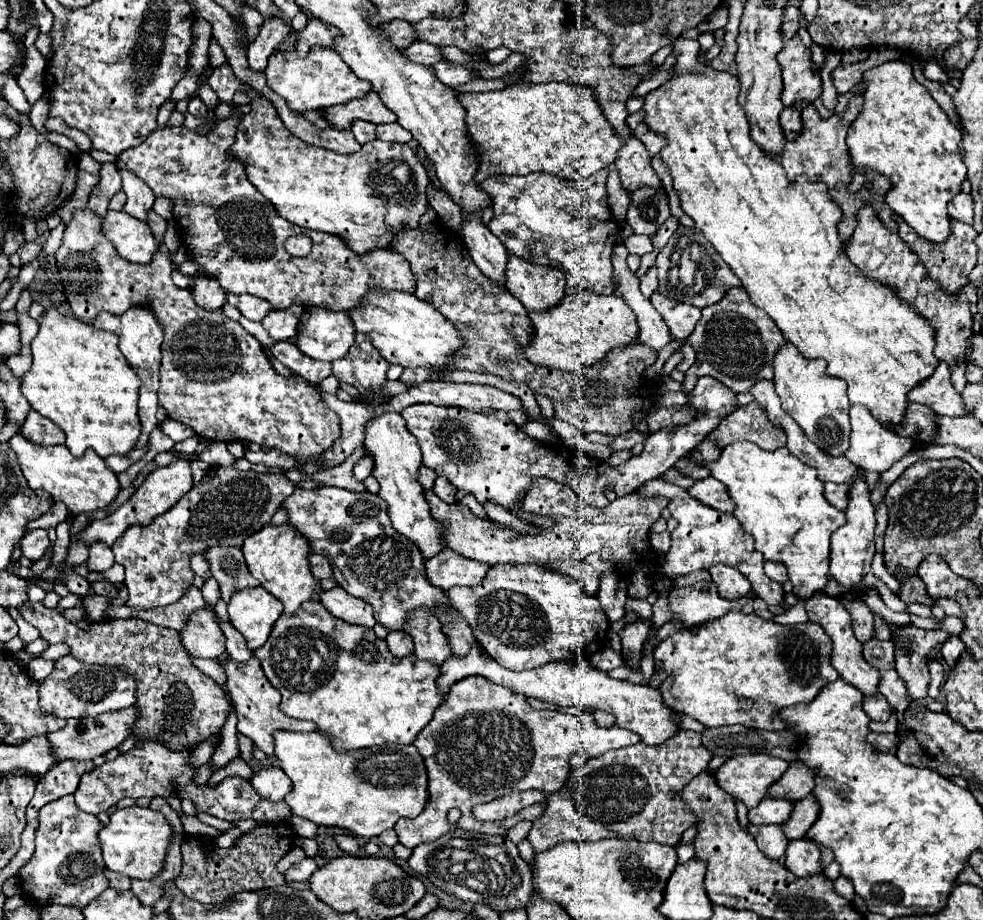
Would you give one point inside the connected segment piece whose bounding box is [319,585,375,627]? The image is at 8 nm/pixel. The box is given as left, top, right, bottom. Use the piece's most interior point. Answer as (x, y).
(339, 603)

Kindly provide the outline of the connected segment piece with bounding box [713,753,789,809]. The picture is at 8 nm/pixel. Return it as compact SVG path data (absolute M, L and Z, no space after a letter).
M739 755L727 759L713 775L717 785L727 791L735 801L753 809L765 797L767 787L777 781L789 763L771 755Z

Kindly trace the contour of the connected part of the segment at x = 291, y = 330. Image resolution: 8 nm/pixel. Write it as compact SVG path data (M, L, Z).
M291 305L287 309L271 311L271 315L265 315L265 319L261 323L263 323L265 331L271 335L271 339L283 341L283 339L291 339L297 335L301 315L303 315L303 307Z

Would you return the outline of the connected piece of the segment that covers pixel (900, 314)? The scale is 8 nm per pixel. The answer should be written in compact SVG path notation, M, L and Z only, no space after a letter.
M683 37L679 39L673 39L673 55L677 55L677 63L673 65L671 73L675 77L671 77L669 81L665 81L661 87L653 89L651 93L647 93L643 97L643 113L645 113L645 123L651 131L663 135L667 139L667 147L663 147L663 151L659 153L661 161L667 165L669 169L669 175L673 179L673 189L675 193L679 195L681 199L681 207L687 215L693 217L695 221L695 227L699 231L703 231L703 235L707 237L707 241L713 243L715 251L723 257L723 261L733 269L733 273L741 279L745 291L749 293L751 301L761 307L773 321L775 325L783 331L783 335L793 341L797 345L797 349L811 357L811 359L825 359L827 361L827 375L833 375L833 377L839 377L843 381L847 381L849 389L847 389L847 395L849 395L849 401L851 403L861 403L865 405L875 419L879 419L883 425L887 423L899 423L903 419L903 411L907 407L907 393L917 385L921 383L923 379L931 377L933 369L937 367L937 357L933 355L933 347L935 347L935 341L933 341L933 335L935 335L935 329L921 317L917 315L907 303L899 301L893 291L877 281L871 281L867 277L863 277L857 267L849 261L849 257L845 255L845 247L843 247L843 241L839 239L837 235L837 223L841 221L841 209L837 203L833 203L827 195L827 187L823 183L811 183L805 175L797 177L793 183L785 177L783 173L783 167L781 163L773 161L769 155L763 153L763 149L759 149L753 139L749 137L749 123L747 123L747 117L743 113L743 109L739 107L737 103L737 93L739 93L739 81L735 75L731 73L721 73L721 71L715 71L711 65L705 65L705 63L699 63L699 43L697 41L685 41Z

